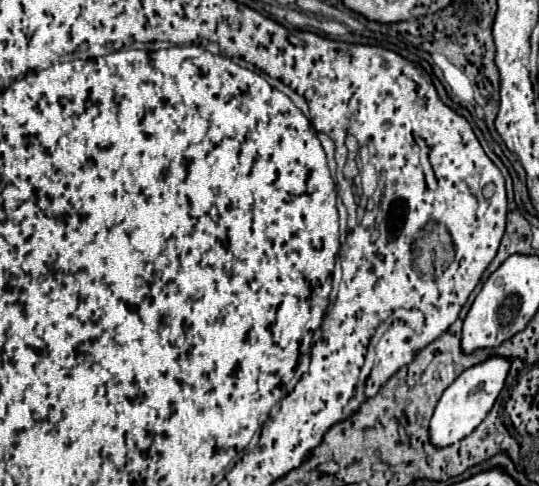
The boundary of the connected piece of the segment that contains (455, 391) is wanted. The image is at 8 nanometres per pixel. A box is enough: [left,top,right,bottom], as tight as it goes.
[430,357,510,447]

